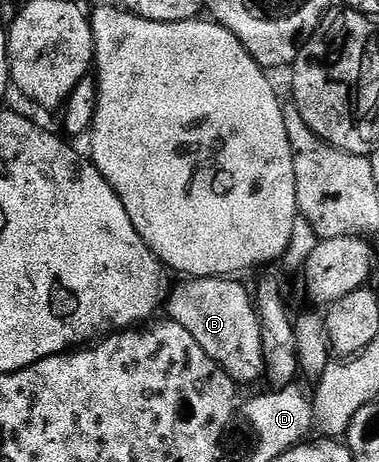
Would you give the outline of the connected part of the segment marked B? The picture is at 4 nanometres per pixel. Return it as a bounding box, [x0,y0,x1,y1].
[168,276,265,384]

